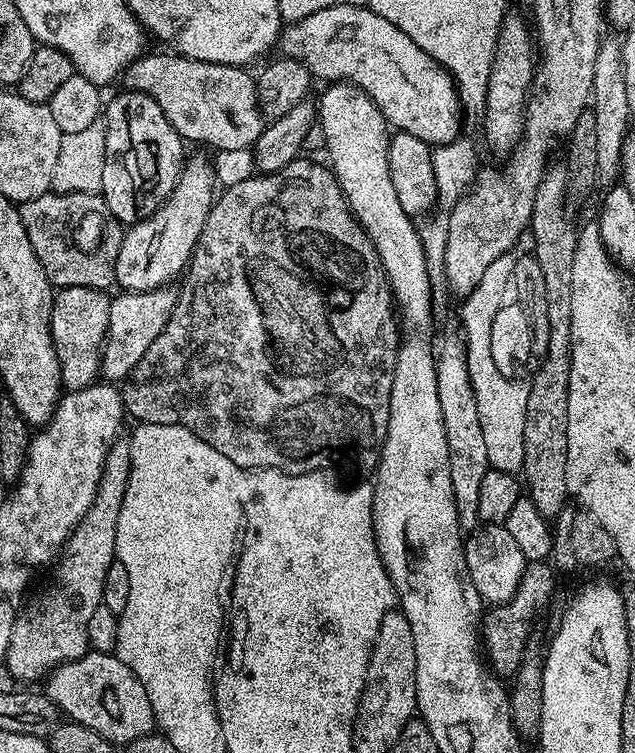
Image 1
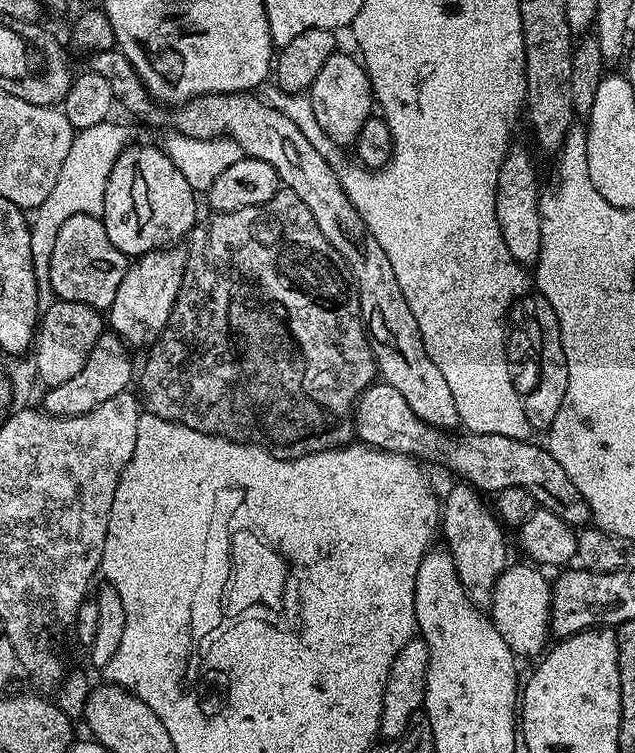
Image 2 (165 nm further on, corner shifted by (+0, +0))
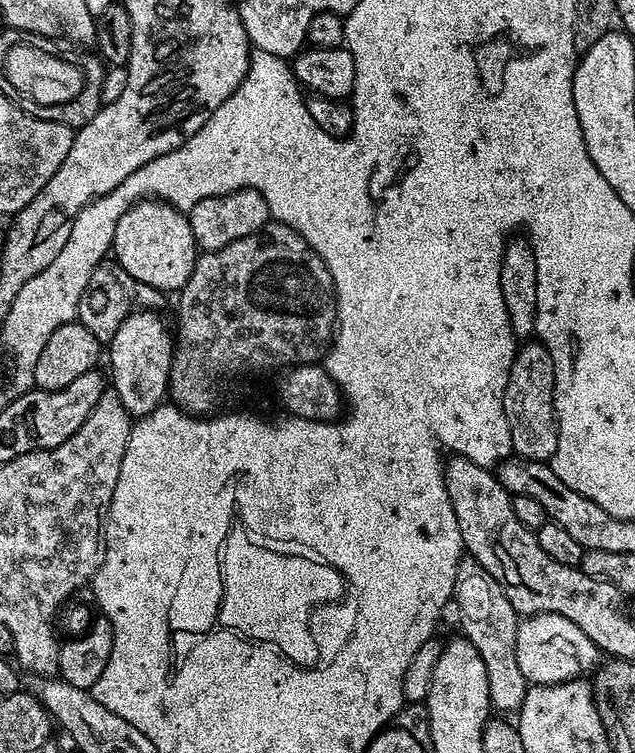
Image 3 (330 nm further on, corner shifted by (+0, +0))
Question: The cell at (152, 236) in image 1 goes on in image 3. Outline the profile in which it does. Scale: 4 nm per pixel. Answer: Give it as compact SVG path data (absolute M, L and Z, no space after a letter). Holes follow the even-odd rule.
M152 310L132 312L122 326L114 334L114 338L106 345L106 364L112 367L110 372L110 388L122 398L122 406L126 406L129 416L139 418L148 416L165 403L168 396L168 379L172 369L172 353L174 336L159 320Z

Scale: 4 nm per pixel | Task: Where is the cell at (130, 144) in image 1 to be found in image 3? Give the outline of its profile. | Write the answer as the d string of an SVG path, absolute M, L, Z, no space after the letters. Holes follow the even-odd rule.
M155 198L137 200L134 206L130 206L130 210L126 210L126 214L122 214L122 218L118 218L111 251L116 252L115 263L122 265L126 274L130 274L135 280L146 286L154 286L159 292L165 294L179 293L180 289L186 286L186 282L196 265L198 255L194 230L190 230L187 215L173 204Z

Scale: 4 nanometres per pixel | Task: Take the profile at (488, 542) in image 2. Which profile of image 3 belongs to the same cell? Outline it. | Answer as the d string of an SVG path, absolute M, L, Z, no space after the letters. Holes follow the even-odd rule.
M464 558L456 571L452 600L454 608L456 604L457 614L460 615L459 631L464 639L472 643L474 650L478 650L486 666L486 682L490 682L493 709L500 714L519 713L530 685L518 666L520 620L514 606L510 606L510 598L506 598L506 590L502 590L490 570L486 570L474 559Z

